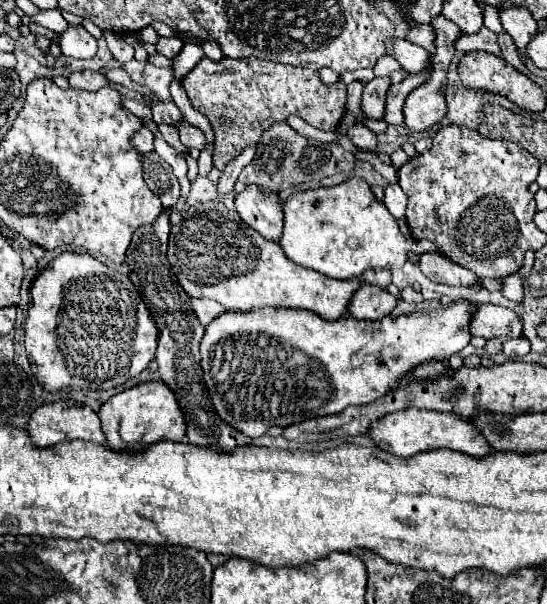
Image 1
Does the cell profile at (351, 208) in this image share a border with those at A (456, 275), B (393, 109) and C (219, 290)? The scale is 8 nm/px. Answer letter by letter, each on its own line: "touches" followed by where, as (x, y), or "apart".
A: touches (430, 251)
B: apart
C: touches (313, 268)

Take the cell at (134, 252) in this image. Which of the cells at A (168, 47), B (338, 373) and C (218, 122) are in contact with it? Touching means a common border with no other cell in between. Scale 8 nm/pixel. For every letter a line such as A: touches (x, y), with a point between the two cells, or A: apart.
A: apart
B: touches (209, 393)
C: apart

